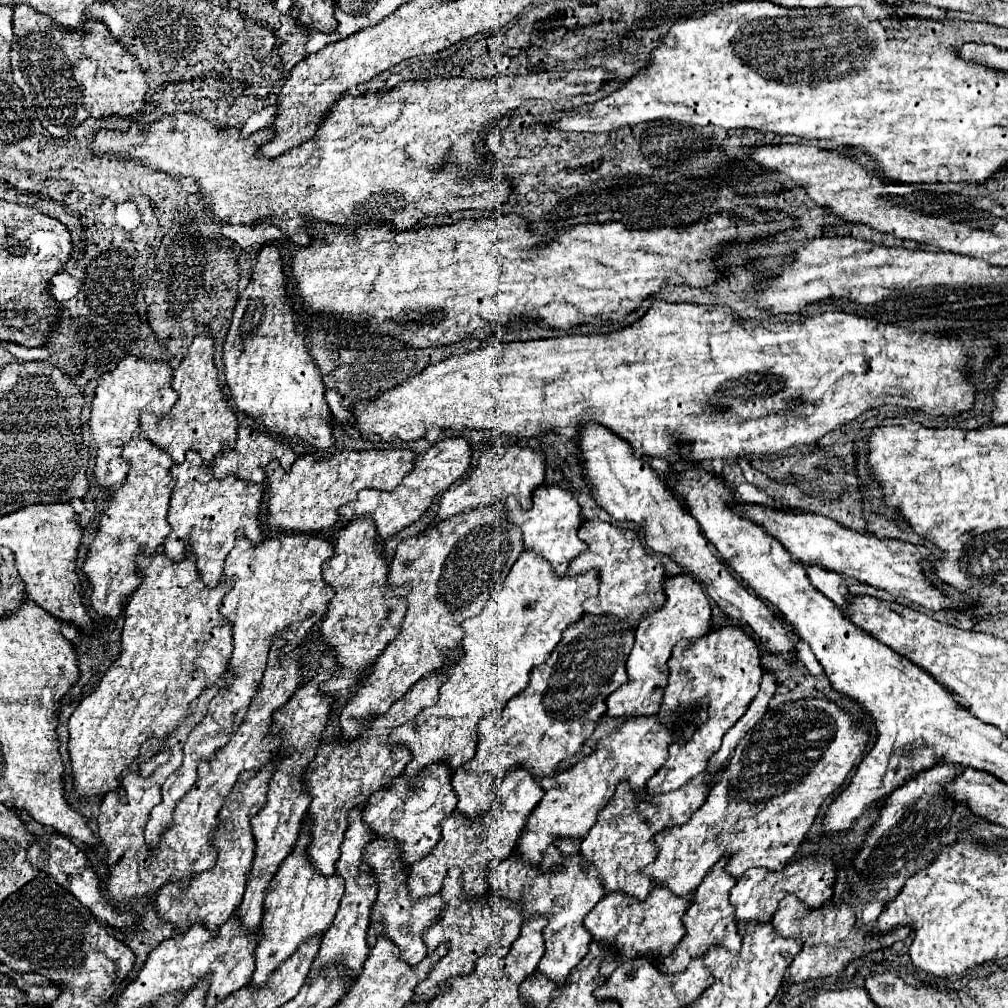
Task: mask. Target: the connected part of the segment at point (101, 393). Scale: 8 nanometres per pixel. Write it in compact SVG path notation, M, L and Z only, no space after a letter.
M135 356L123 358L113 372L101 376L99 386L95 388L95 398L91 404L91 418L89 418L91 436L97 446L93 476L101 488L117 488L125 480L129 466L121 460L121 450L133 438L139 426L139 414L143 410L151 408L153 412L159 414L167 414L167 410L171 410L173 402L177 400L171 382L173 382L173 370L169 364L145 362Z

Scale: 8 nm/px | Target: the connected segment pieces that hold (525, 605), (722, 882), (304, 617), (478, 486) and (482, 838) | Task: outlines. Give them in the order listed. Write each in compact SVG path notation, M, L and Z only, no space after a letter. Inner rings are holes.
M523 552L509 570L505 582L491 592L489 602L485 604L481 614L463 622L465 630L465 638L461 642L463 656L455 664L445 668L443 676L447 680L439 688L439 702L431 708L421 710L413 722L407 722L399 726L395 732L391 732L389 744L391 746L403 744L411 752L411 762L405 766L403 778L415 780L423 768L437 762L447 764L449 770L455 772L461 764L471 760L477 748L477 722L485 716L497 718L503 712L505 704L527 688L531 670L549 658L553 648L561 642L563 632L583 616L581 604L593 594L593 588L599 588L597 570L589 570L575 578L569 576L561 578L553 572L551 564L543 556L533 552Z
M719 860L709 872L707 876L703 878L703 882L697 886L695 890L695 896L693 896L693 902L691 906L687 908L685 912L685 918L683 918L683 924L685 924L685 930L687 934L683 936L683 940L675 946L673 954L659 960L657 962L657 970L661 974L681 974L683 970L687 970L687 966L695 960L695 958L703 958L707 954L707 950L711 948L727 948L729 952L737 952L739 946L741 946L741 936L737 932L737 922L735 922L735 910L731 908L729 904L729 890L735 886L735 878L727 876L723 872L723 866L725 862Z
M243 534L235 540L235 546L227 554L223 566L223 580L233 576L233 586L219 606L219 612L227 616L233 630L233 654L229 660L229 674L233 682L219 688L217 696L211 700L209 712L187 738L183 748L183 764L165 780L161 788L163 800L151 810L149 822L145 826L145 844L149 850L159 846L161 836L171 828L177 802L195 786L199 762L213 758L233 736L235 714L249 708L249 702L263 678L267 656L273 648L273 638L281 636L287 642L283 646L283 652L287 654L297 648L309 628L321 622L325 616L327 604L335 590L323 582L321 564L331 554L333 546L327 540L315 538L311 534L279 534L275 538L263 540L257 546L251 546Z
M505 446L505 448L489 448L479 458L477 468L471 472L471 478L463 478L457 484L453 484L449 490L445 490L439 496L439 512L435 516L435 524L449 520L463 510L473 510L479 506L491 506L501 500L501 494L515 496L523 510L531 508L533 490L543 484L545 478L545 456L535 448L521 448L521 446Z
M513 770L497 784L499 796L503 796L501 802L495 802L487 814L483 814L483 820L477 820L475 824L467 824L465 816L451 814L447 820L441 822L443 836L439 844L427 854L427 858L421 858L423 862L415 862L409 868L407 874L407 886L411 898L425 898L439 894L443 886L443 874L451 868L463 870L461 882L463 882L463 896L469 896L469 900L481 898L487 894L487 866L491 860L505 860L515 850L517 838L521 834L521 826L525 826L525 820L529 812L539 804L543 798L543 788L539 786L539 780L535 780L527 770Z

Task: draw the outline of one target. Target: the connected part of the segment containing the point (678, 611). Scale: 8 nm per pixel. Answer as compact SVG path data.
M675 576L665 582L667 600L659 612L647 614L635 628L635 644L627 660L627 676L629 680L617 688L607 698L605 718L621 718L621 716L655 716L659 712L659 702L663 696L663 688L667 684L667 660L671 658L671 650L677 642L693 644L703 634L709 632L711 620L711 604L693 578Z

